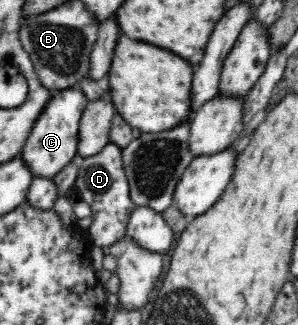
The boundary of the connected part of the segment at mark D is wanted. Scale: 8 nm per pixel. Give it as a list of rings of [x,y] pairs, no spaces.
[[[109,143],[99,154],[85,157],[78,168],[78,174],[73,186],[73,195],[89,204],[91,208],[91,224],[87,228],[92,242],[99,247],[112,247],[126,236],[131,213],[136,207],[130,199],[128,178],[124,171],[121,147]]]

